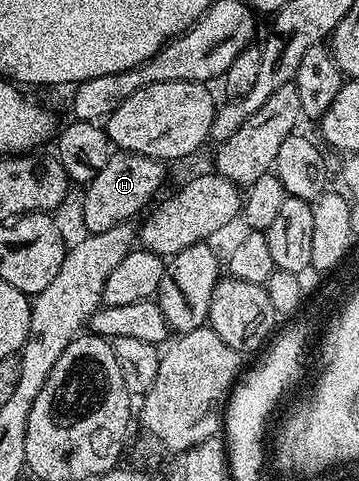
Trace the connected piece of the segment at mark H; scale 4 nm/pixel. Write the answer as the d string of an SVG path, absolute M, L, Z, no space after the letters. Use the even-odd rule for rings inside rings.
M112 151L109 162L86 185L83 196L83 224L88 233L104 232L115 224L130 221L159 191L167 180L168 165L141 154Z

